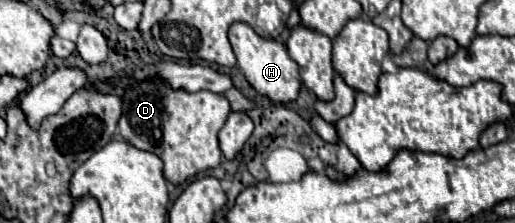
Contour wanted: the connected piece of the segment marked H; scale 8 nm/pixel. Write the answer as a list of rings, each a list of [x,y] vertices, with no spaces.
[[[234,23],[230,27],[230,43],[232,43],[234,55],[238,59],[238,69],[244,73],[246,81],[260,95],[266,95],[270,101],[282,103],[282,105],[296,101],[300,85],[302,85],[300,73],[298,73],[298,63],[288,55],[286,47],[282,43],[276,43],[272,39],[262,39],[246,23]]]

